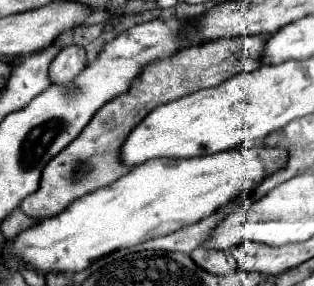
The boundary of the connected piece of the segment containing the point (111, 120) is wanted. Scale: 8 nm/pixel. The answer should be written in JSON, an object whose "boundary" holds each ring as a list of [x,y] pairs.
{"boundary":[[[243,36],[243,38],[229,38],[229,40],[217,40],[207,42],[201,46],[189,46],[181,52],[161,58],[155,62],[149,62],[141,74],[131,82],[131,90],[109,100],[103,104],[97,114],[91,118],[91,122],[85,126],[85,130],[75,138],[65,150],[61,150],[43,170],[41,186],[37,192],[29,194],[21,202],[21,210],[29,218],[43,220],[45,216],[55,216],[63,212],[71,202],[77,198],[103,188],[123,174],[129,172],[117,156],[119,146],[127,138],[127,134],[155,108],[161,104],[167,104],[171,100],[177,100],[181,96],[187,96],[191,92],[197,92],[201,88],[211,88],[221,84],[223,80],[239,74],[239,72],[251,72],[255,70],[255,54],[259,54],[259,42],[263,42],[265,36]]]}

